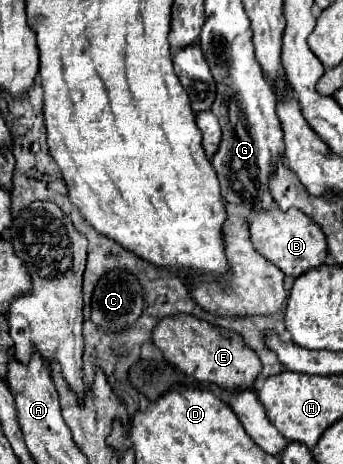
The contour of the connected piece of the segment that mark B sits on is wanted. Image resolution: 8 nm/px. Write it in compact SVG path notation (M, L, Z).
M273 204L269 210L249 210L247 220L249 220L251 242L255 250L259 250L261 256L265 256L277 268L281 268L285 276L297 278L305 270L317 268L323 264L325 254L327 254L325 234L311 218L307 218L297 208L283 212L277 204Z

